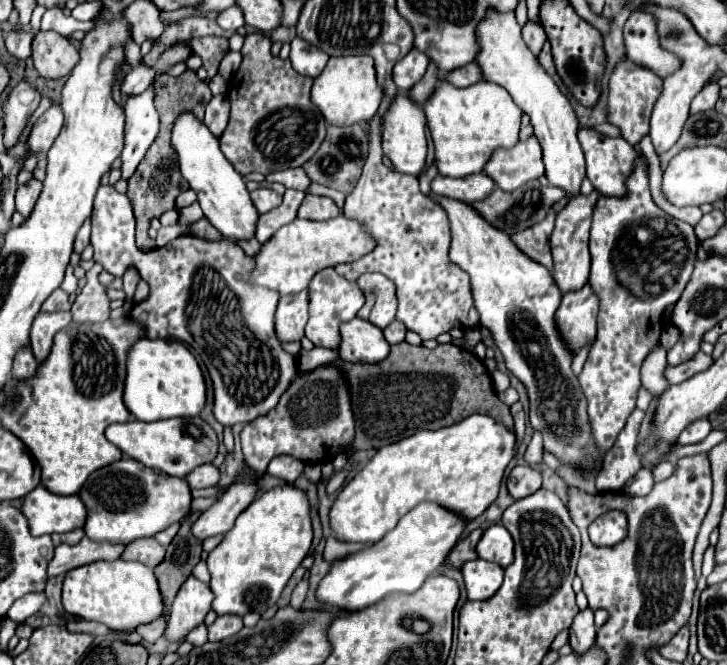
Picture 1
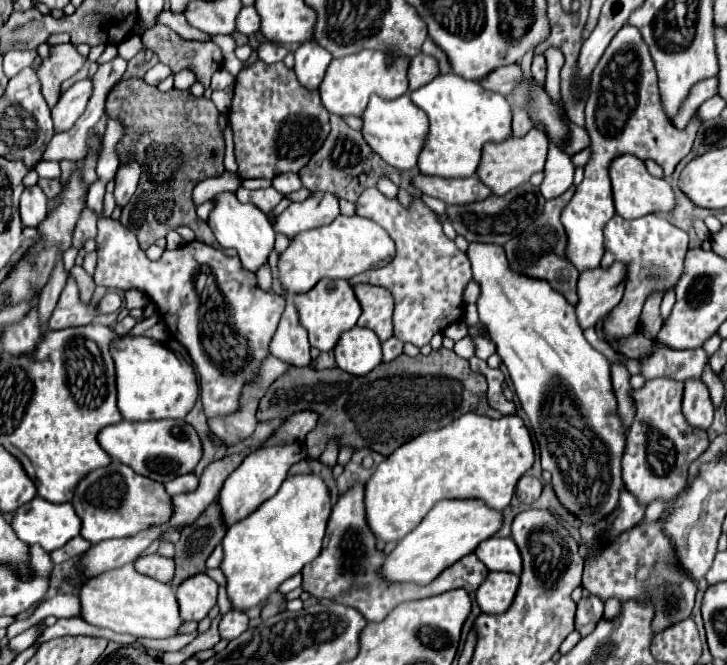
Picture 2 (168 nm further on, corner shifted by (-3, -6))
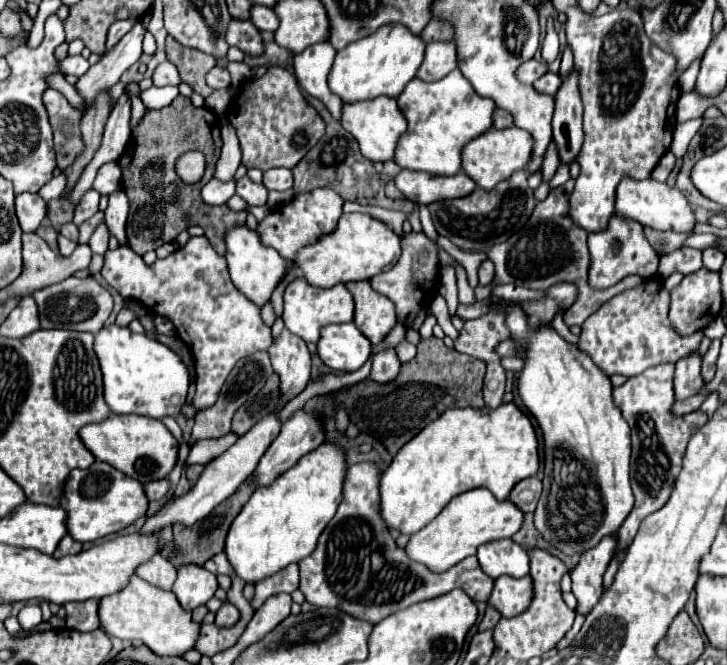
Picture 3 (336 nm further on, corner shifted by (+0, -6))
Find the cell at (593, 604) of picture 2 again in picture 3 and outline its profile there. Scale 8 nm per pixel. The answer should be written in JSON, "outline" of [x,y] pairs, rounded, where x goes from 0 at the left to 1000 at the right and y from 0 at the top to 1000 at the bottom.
{"outline":[[[835,806],[824,815],[824,821],[807,827],[791,857],[788,869],[788,893],[794,896],[794,917],[799,923],[810,923],[810,917],[824,905],[829,890],[829,863],[843,839],[843,827],[849,818],[849,806]]]}

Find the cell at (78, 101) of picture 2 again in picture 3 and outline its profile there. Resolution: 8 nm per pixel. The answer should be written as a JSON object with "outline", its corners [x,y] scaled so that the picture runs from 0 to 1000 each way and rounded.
{"outline":[[[194,33],[183,39],[180,48],[175,48],[155,75],[147,75],[133,96],[128,96],[106,123],[106,135],[117,147],[117,156],[128,153],[139,135],[153,132],[164,123],[166,111],[177,105],[186,93],[191,93],[197,81],[197,51],[199,42]]]}

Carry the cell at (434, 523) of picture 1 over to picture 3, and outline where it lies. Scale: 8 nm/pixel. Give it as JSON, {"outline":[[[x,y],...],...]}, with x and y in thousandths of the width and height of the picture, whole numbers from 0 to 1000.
{"outline":[[[656,734],[626,746],[596,785],[565,806],[557,830],[563,833],[563,839],[585,848],[596,860],[612,860],[637,839],[651,836],[662,818],[684,809],[703,809],[708,800],[714,800],[717,791],[719,770],[706,755],[686,755],[673,737]]]}

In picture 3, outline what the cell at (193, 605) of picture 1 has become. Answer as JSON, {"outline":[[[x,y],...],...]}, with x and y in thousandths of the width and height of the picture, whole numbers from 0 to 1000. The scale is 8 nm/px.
{"outline":[[[254,848],[243,854],[243,872],[238,890],[254,917],[265,917],[293,899],[298,887],[298,869],[287,857],[271,848]]]}

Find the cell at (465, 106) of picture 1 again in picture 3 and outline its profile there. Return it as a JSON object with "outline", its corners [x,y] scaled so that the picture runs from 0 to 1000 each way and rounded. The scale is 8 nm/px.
{"outline":[[[623,105],[601,123],[568,117],[549,141],[546,156],[557,168],[560,195],[546,214],[541,244],[560,256],[582,256],[601,265],[629,262],[634,256],[634,223],[678,189],[678,150],[659,144],[634,105]]]}

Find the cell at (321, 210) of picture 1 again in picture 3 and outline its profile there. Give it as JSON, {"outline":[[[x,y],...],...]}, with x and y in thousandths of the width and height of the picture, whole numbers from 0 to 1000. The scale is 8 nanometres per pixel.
{"outline":[[[428,286],[417,292],[406,292],[400,304],[376,313],[354,340],[354,352],[362,370],[381,376],[392,391],[406,388],[409,376],[439,361],[447,352],[455,352],[464,343],[464,334],[472,322],[472,301],[458,286]]]}

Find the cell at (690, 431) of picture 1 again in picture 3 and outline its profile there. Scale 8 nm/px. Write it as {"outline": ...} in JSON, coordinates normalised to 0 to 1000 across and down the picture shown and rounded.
{"outline":[[[950,529],[948,535],[937,538],[937,544],[928,547],[928,598],[948,598],[959,592],[967,583],[967,568],[964,568],[964,532]]]}

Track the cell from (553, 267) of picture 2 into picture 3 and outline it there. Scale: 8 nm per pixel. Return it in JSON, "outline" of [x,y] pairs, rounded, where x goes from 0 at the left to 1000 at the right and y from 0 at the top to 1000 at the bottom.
{"outline":[[[780,271],[774,280],[761,286],[747,304],[739,304],[728,334],[719,346],[706,352],[706,358],[695,361],[692,367],[684,367],[673,376],[673,391],[681,397],[681,421],[673,430],[656,430],[653,448],[667,451],[675,445],[678,430],[684,427],[711,427],[730,436],[752,436],[755,430],[766,424],[785,424],[796,433],[794,454],[777,469],[777,487],[802,487],[827,457],[832,457],[846,442],[873,433],[884,424],[882,415],[871,412],[865,418],[857,418],[849,430],[840,430],[838,436],[816,436],[807,424],[810,412],[810,382],[807,382],[807,349],[799,346],[785,328],[783,328],[783,295],[788,289],[791,271]]]}

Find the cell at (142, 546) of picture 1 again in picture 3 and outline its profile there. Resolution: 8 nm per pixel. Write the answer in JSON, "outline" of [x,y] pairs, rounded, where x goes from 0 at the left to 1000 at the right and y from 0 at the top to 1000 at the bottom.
{"outline":[[[216,833],[210,836],[208,845],[188,854],[188,866],[221,887],[235,887],[243,866],[243,854],[232,842],[227,842],[221,833]]]}

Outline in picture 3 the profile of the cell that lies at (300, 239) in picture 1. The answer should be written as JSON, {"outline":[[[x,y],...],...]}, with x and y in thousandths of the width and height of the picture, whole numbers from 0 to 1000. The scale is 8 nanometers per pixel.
{"outline":[[[486,319],[472,322],[461,349],[442,358],[433,367],[425,367],[409,379],[406,397],[417,406],[417,415],[428,430],[455,433],[458,427],[477,427],[491,421],[508,421],[541,400],[552,385],[552,358],[524,331]]]}

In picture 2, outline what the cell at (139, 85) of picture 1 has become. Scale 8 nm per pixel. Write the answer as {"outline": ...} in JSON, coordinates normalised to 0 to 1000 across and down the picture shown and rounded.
{"outline":[[[215,96],[215,99],[209,99],[209,102],[198,111],[198,123],[217,129],[231,111],[237,111],[237,105],[234,105],[231,99],[226,99],[226,96]]]}

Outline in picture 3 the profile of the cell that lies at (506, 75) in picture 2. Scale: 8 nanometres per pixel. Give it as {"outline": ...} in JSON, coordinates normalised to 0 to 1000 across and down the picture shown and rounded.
{"outline":[[[725,90],[714,99],[711,105],[711,117],[719,123],[719,126],[733,126],[739,117],[744,117],[744,111],[752,111],[755,102],[750,93],[739,93],[739,90]]]}

